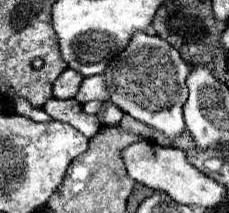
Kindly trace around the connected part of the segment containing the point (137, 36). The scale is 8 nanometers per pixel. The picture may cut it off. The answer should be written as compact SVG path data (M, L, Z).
M137 31L127 43L127 49L121 51L119 57L115 57L103 73L105 87L109 89L107 103L117 105L123 113L161 131L169 141L173 141L175 137L185 133L183 105L189 95L185 85L189 73L191 65L181 59L179 51L173 45L157 35Z

